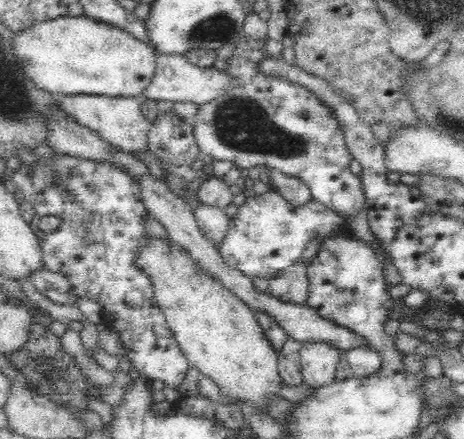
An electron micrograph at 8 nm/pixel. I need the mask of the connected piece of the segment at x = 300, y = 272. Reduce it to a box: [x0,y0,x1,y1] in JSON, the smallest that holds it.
[268,260,308,305]

